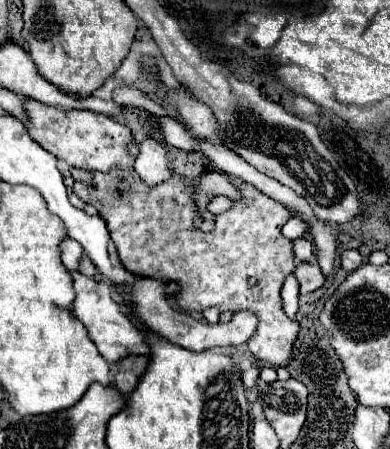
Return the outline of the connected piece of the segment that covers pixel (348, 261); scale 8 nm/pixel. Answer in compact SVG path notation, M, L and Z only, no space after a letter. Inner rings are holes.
M344 250L342 256L340 256L340 266L342 266L346 272L354 272L354 270L358 270L362 264L364 264L364 258L360 256L358 250Z

